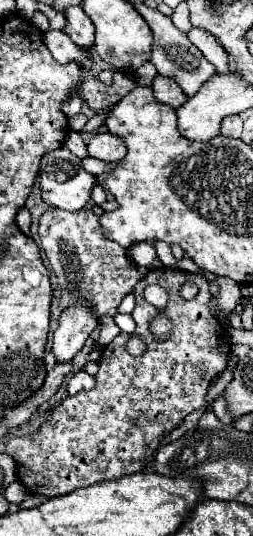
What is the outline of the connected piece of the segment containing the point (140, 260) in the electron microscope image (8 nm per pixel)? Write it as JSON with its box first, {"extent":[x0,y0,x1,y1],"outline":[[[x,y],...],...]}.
{"extent":[128,242,156,268],"outline":[[[138,242],[138,244],[132,244],[132,248],[128,248],[128,258],[136,264],[136,266],[142,266],[142,268],[150,268],[156,260],[156,250],[150,242]]]}

